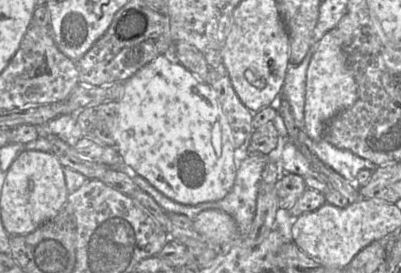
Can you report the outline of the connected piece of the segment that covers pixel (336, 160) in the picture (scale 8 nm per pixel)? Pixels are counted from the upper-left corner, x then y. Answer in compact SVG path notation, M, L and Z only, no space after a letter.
M300 132L300 142L313 152L324 164L344 177L351 185L358 188L357 175L360 170L368 169L373 172L377 166L369 160L361 158L351 151L336 148L325 139L314 141L306 134Z

